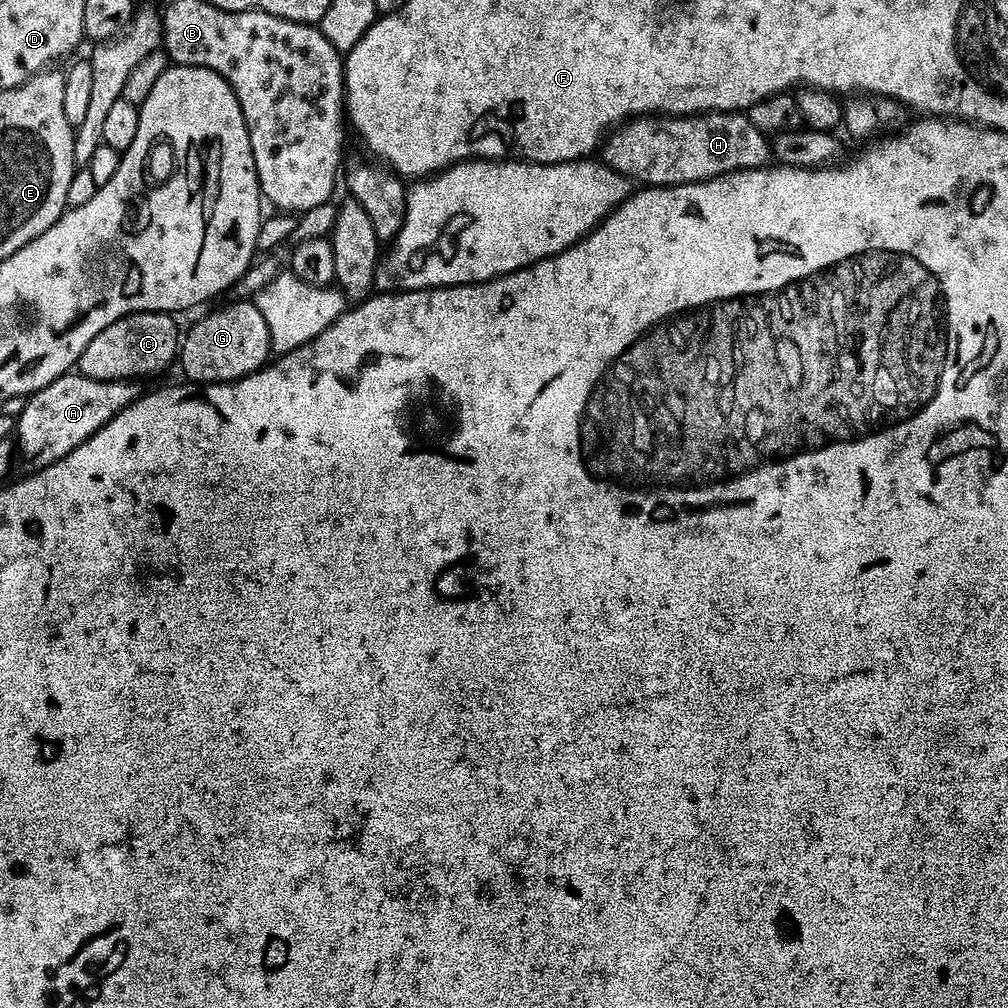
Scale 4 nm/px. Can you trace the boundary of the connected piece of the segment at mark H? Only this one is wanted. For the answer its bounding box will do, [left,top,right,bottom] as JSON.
[603,111,770,186]

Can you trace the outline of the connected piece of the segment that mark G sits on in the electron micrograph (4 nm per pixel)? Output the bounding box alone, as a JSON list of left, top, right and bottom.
[178,298,272,384]

